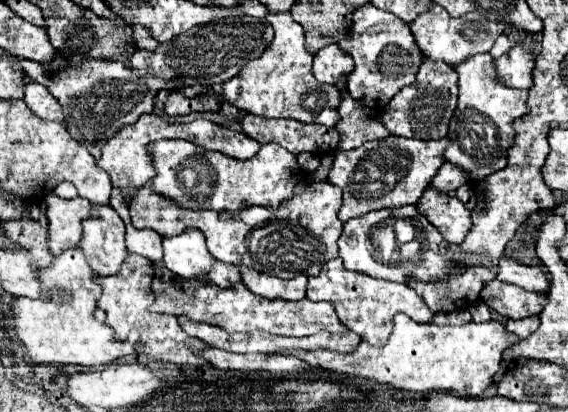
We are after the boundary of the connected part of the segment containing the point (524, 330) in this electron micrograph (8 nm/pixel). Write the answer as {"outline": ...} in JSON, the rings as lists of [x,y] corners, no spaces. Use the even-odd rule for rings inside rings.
{"outline":[[[527,317],[527,319],[507,319],[507,331],[515,333],[519,339],[529,337],[537,329],[537,317]]]}

